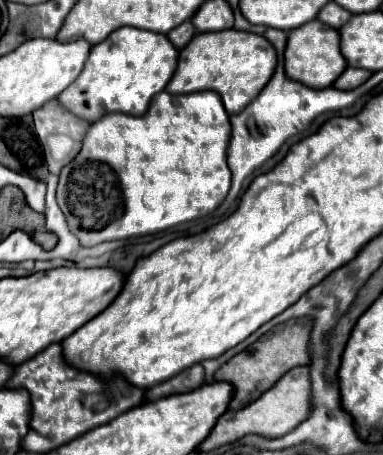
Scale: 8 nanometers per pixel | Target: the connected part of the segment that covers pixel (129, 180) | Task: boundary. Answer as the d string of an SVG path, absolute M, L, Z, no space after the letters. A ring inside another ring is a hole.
M159 92L143 116L105 114L87 130L83 148L75 156L73 166L67 164L59 174L57 202L67 218L69 230L83 246L95 246L107 240L155 234L213 212L231 186L231 172L227 166L229 136L229 116L215 92L181 96Z

